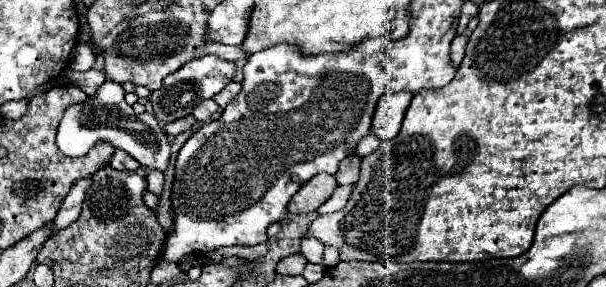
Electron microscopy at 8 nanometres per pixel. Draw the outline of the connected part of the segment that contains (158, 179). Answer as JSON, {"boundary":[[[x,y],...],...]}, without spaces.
{"boundary":[[[146,170],[146,182],[148,182],[148,190],[152,194],[160,194],[162,184],[164,184],[164,174],[162,172],[154,172],[154,170]]]}

